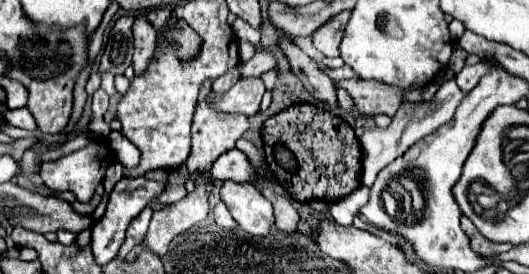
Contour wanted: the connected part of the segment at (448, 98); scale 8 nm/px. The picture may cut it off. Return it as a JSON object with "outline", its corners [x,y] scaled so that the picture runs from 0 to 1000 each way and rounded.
{"outline":[[[851,285],[851,292],[843,292],[832,314],[832,328],[824,336],[824,350],[820,350],[820,365],[813,380],[779,380],[779,372],[764,365],[760,387],[756,387],[756,401],[749,409],[749,423],[741,431],[741,453],[733,467],[692,474],[681,496],[681,526],[692,526],[692,533],[684,533],[684,650],[681,650],[681,672],[699,686],[722,613],[730,613],[737,591],[745,591],[764,547],[771,547],[794,504],[802,504],[802,496],[817,489],[820,474],[828,474],[832,460],[847,453],[858,431],[858,409],[862,409],[866,380],[870,380],[870,365],[877,350],[881,343],[870,336],[862,292]]]}

